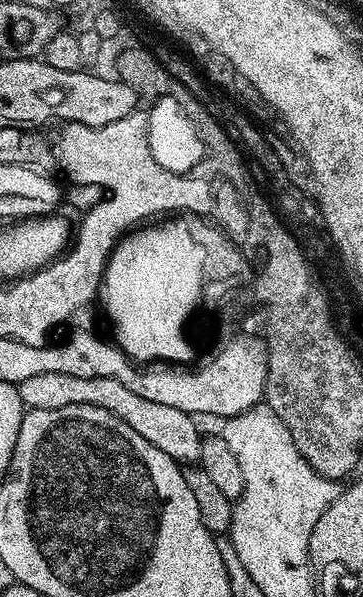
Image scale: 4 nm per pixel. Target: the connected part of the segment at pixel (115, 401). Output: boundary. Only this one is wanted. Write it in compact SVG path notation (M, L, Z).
M39 373L36 377L27 377L27 381L16 384L17 392L26 408L63 409L66 405L95 405L115 413L139 437L147 437L155 449L163 449L167 457L182 465L193 465L201 458L202 432L197 432L198 420L183 409L171 409L171 405L158 405L156 401L146 401L139 393L127 389L127 385L111 377L71 377L71 373Z

